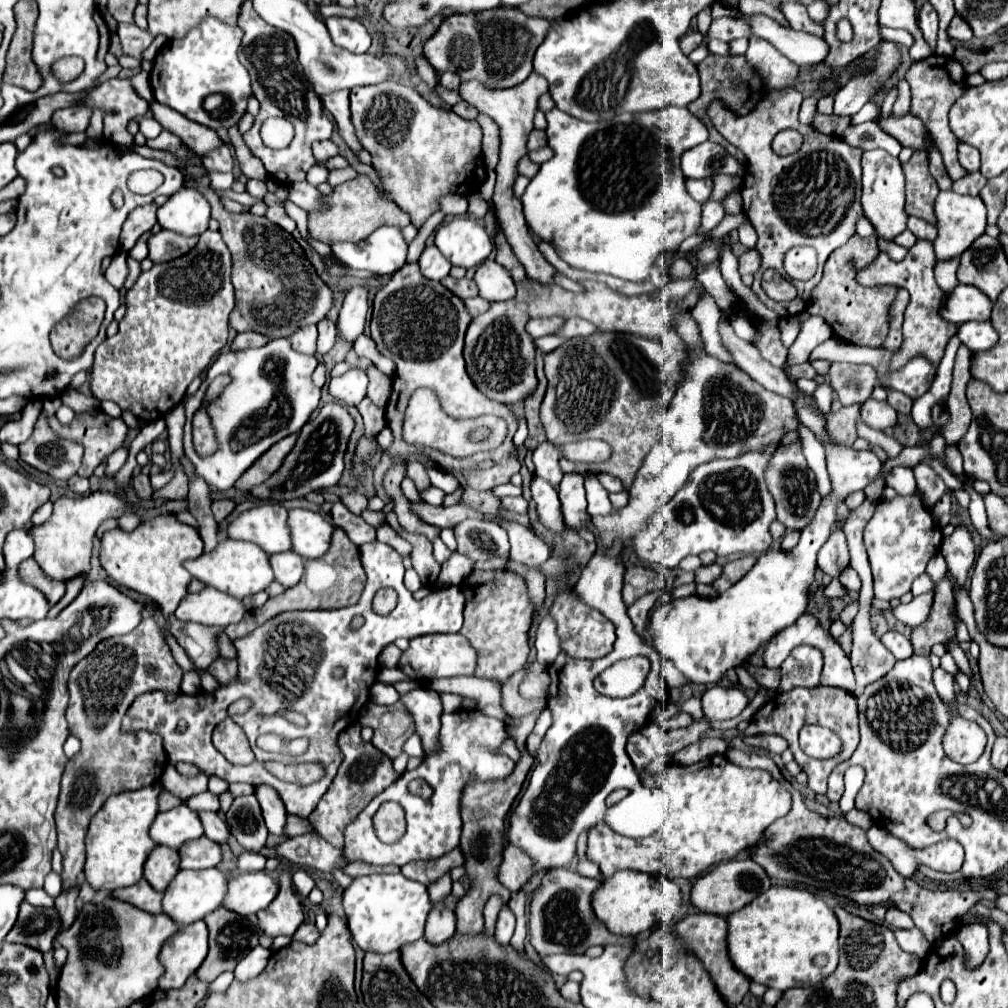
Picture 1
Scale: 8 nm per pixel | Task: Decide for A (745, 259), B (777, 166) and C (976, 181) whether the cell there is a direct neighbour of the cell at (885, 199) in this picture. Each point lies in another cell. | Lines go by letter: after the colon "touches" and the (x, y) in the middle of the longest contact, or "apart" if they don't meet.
A: apart
B: touches (861, 184)
C: apart

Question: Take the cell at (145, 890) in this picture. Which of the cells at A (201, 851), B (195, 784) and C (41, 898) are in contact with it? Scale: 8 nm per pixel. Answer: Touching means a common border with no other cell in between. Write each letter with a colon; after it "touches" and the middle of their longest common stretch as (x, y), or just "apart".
A: apart
B: apart
C: apart

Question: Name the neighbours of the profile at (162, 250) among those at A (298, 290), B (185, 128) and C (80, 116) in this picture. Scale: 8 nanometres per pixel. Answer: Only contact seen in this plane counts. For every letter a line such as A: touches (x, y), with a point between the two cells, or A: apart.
A: apart
B: apart
C: apart

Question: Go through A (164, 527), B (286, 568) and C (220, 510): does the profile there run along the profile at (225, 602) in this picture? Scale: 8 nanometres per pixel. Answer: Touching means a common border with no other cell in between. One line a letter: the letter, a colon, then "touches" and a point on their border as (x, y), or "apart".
A: touches (179, 603)
B: apart
C: apart

